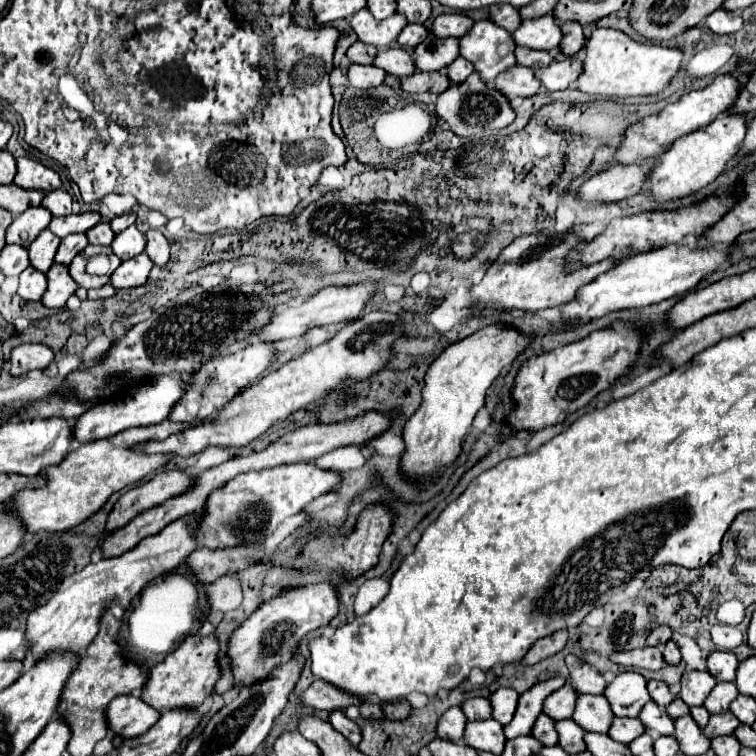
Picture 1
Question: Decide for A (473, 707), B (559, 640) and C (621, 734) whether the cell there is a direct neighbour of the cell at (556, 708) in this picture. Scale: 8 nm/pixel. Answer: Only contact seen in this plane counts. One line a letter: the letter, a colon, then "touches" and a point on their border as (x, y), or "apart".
A: apart
B: apart
C: apart

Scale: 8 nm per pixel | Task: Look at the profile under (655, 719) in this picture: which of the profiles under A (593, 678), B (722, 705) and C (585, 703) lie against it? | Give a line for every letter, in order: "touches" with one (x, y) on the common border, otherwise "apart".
A: apart
B: apart
C: apart

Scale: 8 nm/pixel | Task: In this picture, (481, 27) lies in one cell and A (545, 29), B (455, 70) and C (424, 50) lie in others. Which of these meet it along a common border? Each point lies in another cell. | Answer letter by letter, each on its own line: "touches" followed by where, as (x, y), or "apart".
A: touches (513, 39)
B: touches (469, 61)
C: touches (459, 47)

